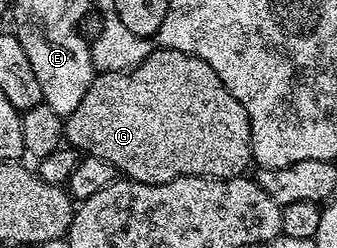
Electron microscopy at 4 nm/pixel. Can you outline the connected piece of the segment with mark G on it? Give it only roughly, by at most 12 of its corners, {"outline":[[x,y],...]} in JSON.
{"outline":[[153,49],[97,74],[64,138],[136,183],[235,179],[243,103]]}

